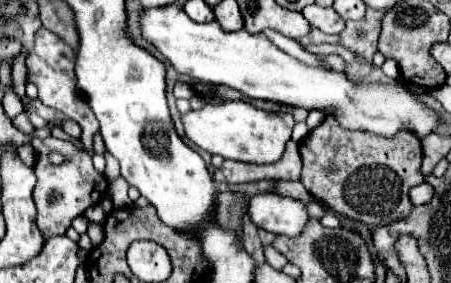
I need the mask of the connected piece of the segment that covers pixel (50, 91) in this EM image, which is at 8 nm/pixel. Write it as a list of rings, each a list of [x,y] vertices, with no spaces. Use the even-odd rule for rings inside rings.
[[[40,27],[36,31],[34,49],[26,57],[28,81],[32,81],[38,87],[38,99],[46,107],[52,107],[52,109],[64,113],[66,117],[70,117],[72,121],[76,121],[82,127],[82,145],[84,145],[88,155],[94,155],[92,139],[94,139],[94,133],[98,131],[98,119],[94,117],[90,105],[86,103],[86,99],[82,97],[82,93],[76,87],[74,65],[76,65],[76,53],[66,43],[62,43],[60,37],[56,37],[52,31]]]

